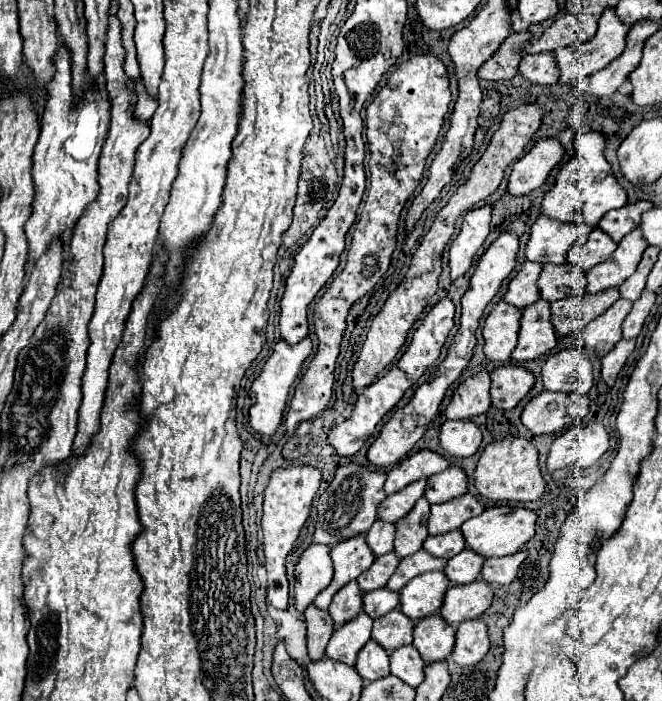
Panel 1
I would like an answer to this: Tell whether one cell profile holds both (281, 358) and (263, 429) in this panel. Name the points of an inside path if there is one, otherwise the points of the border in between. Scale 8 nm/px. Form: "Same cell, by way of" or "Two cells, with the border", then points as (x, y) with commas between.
Same cell, by way of (273, 394)

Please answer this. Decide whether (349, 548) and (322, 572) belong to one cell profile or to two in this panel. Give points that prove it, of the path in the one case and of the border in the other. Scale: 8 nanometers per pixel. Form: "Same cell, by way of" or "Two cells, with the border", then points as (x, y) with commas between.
Two cells, with the border (313, 604), (314, 599), (324, 589), (326, 589), (328, 585), (330, 585), (333, 579), (334, 568), (333, 561), (330, 555), (331, 548)

